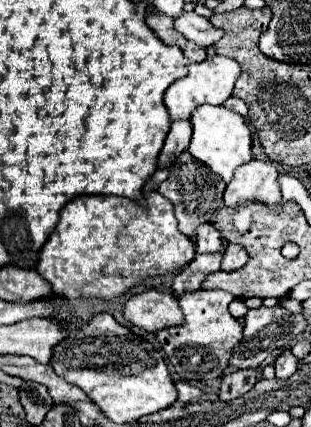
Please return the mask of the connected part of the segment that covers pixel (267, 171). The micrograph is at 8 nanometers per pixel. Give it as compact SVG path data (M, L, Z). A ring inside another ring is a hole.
M252 160L236 170L224 192L224 206L238 208L246 202L260 202L266 208L280 210L280 182L272 164Z

